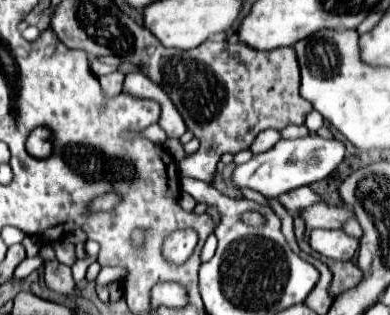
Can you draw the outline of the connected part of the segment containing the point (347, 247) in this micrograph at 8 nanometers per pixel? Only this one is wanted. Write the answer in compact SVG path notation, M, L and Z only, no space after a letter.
M311 229L309 243L311 249L317 251L319 255L339 261L349 261L359 249L359 243L345 231L329 231L329 229Z

